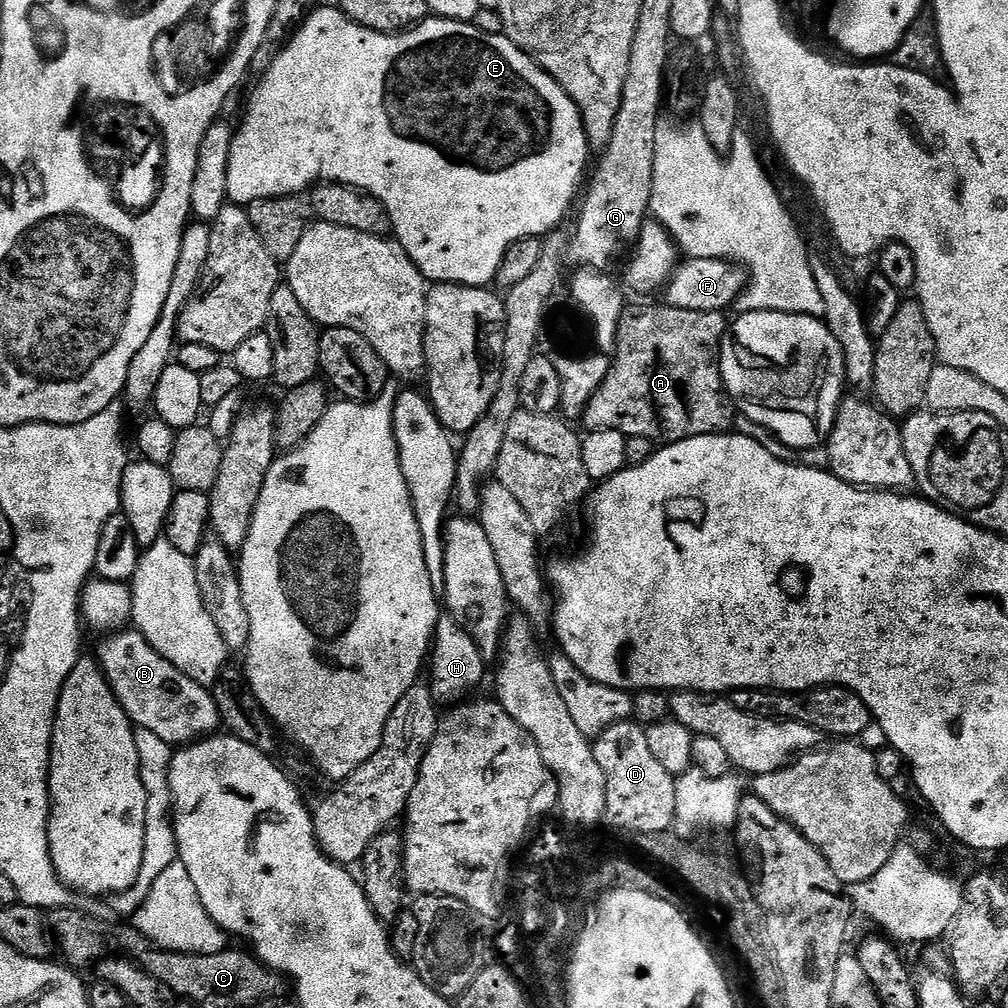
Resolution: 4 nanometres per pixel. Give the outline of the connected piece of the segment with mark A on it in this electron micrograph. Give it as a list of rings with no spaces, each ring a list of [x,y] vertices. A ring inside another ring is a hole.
[[[667,302],[659,303],[625,307],[610,370],[584,408],[582,424],[588,432],[618,430],[626,437],[641,436],[667,446],[699,436],[718,436],[733,427],[738,409],[720,373],[720,341],[729,326],[725,313],[678,310]]]

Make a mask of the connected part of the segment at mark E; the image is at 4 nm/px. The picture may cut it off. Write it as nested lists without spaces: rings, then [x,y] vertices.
[[[321,6],[308,13],[303,24],[292,33],[288,43],[272,59],[272,65],[257,80],[260,81],[248,100],[248,113],[232,137],[228,171],[229,201],[247,206],[255,200],[298,196],[321,182],[342,184],[358,188],[361,192],[369,192],[382,202],[382,206],[386,206],[392,219],[395,239],[400,241],[408,257],[428,282],[465,284],[471,288],[491,285],[498,274],[498,266],[502,266],[502,254],[506,254],[511,244],[531,236],[547,237],[561,227],[564,215],[571,210],[572,203],[573,208],[577,203],[581,191],[580,179],[584,171],[585,176],[589,171],[590,145],[586,130],[578,106],[568,97],[566,90],[562,90],[562,86],[558,86],[558,82],[554,82],[546,70],[539,68],[507,36],[486,34],[478,30],[475,23],[466,20],[425,18],[419,24],[393,34],[363,28],[340,11],[339,7]]]

